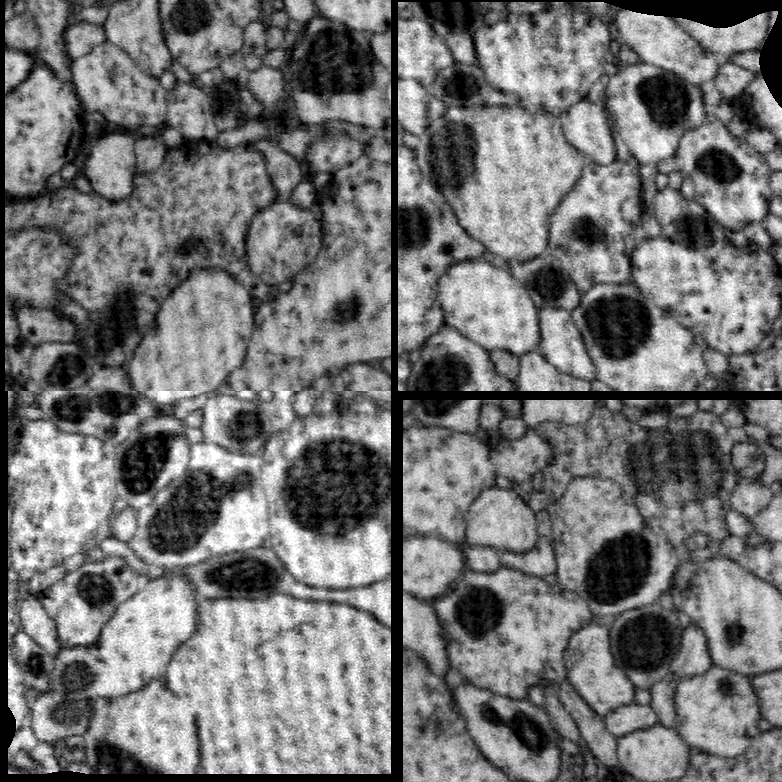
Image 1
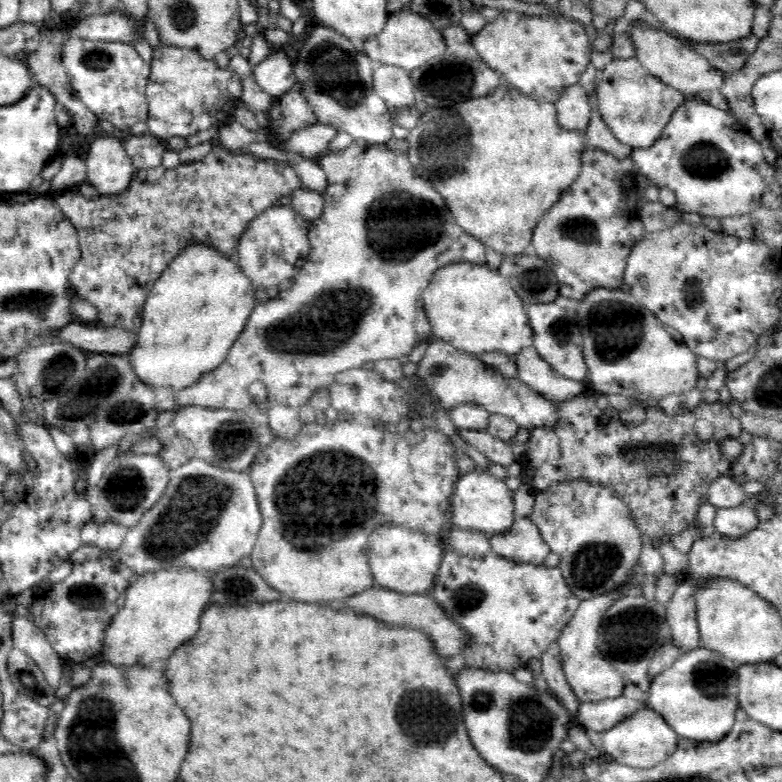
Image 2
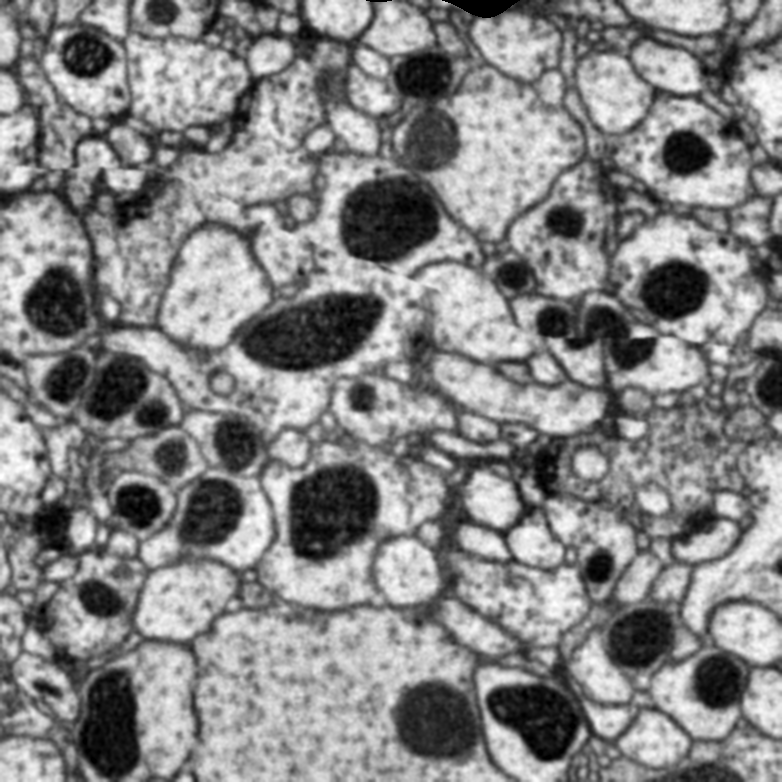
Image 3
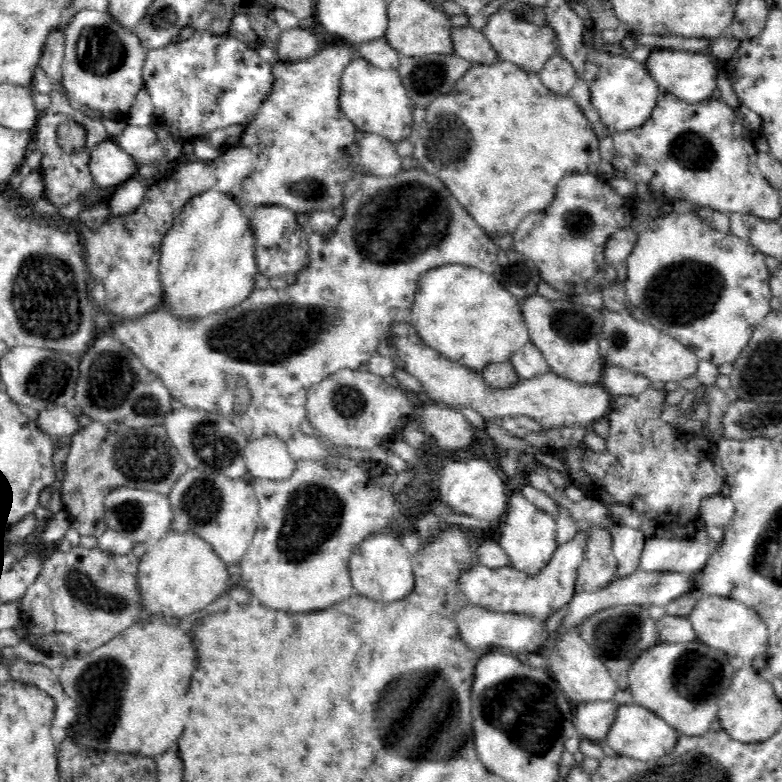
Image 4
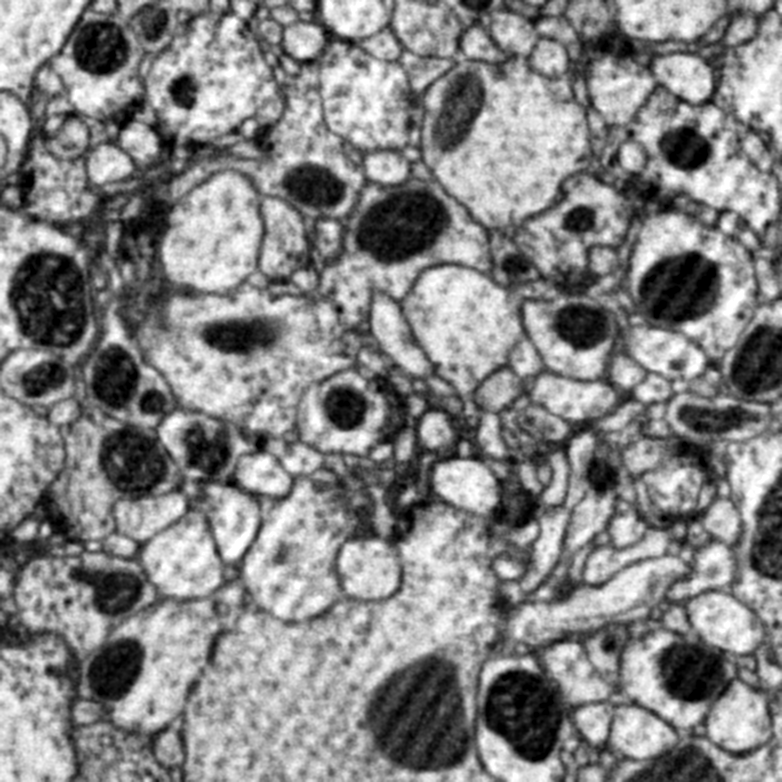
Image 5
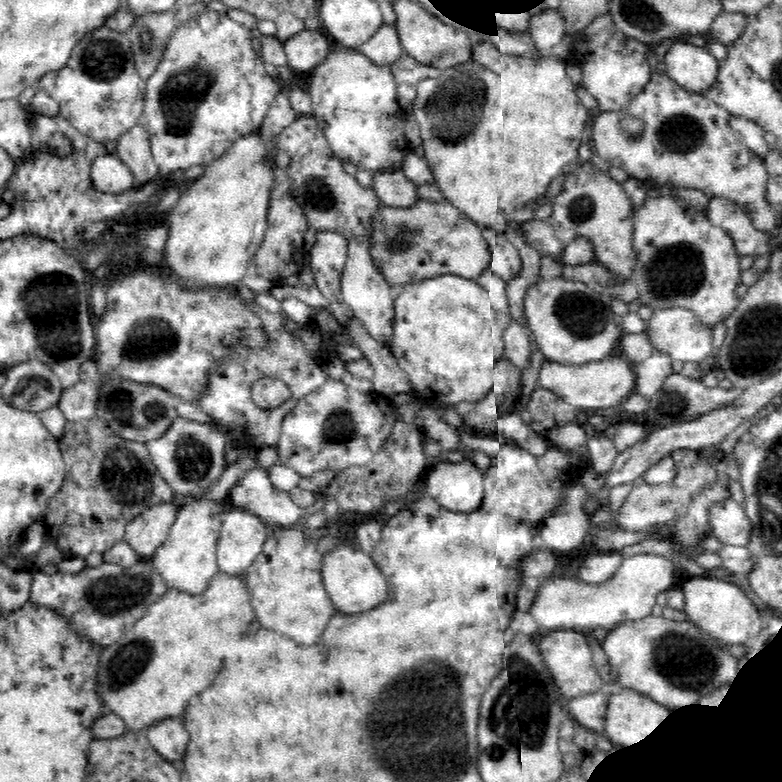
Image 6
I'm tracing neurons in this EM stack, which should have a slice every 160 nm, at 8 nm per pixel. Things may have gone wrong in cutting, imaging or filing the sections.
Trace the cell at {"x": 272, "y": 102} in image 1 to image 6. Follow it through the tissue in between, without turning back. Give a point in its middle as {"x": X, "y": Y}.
{"x": 305, "y": 51}

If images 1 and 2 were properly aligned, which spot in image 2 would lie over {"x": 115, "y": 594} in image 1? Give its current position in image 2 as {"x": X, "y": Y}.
{"x": 107, "y": 603}

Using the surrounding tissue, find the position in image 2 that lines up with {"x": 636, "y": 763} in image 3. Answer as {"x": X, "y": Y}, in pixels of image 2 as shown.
{"x": 623, "y": 759}

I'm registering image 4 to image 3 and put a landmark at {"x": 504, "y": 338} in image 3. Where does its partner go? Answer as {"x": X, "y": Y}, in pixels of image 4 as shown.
{"x": 491, "y": 334}

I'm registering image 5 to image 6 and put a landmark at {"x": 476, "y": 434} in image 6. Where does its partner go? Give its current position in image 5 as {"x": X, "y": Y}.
{"x": 476, "y": 423}

